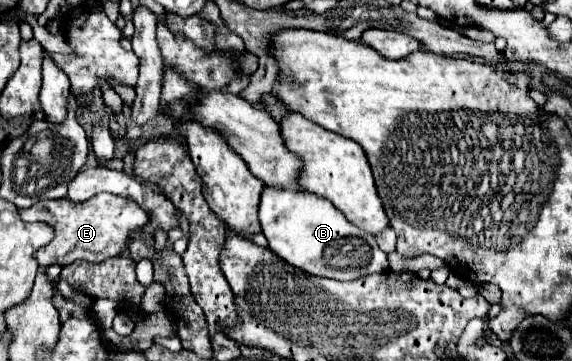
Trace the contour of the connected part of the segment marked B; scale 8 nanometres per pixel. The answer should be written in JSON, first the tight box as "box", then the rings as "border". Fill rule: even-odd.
{"box":[259,188,389,280],"border":[[[263,188],[259,220],[271,252],[307,274],[333,280],[357,280],[373,272],[389,270],[387,254],[377,246],[375,236],[351,224],[329,200],[317,194]]]}

